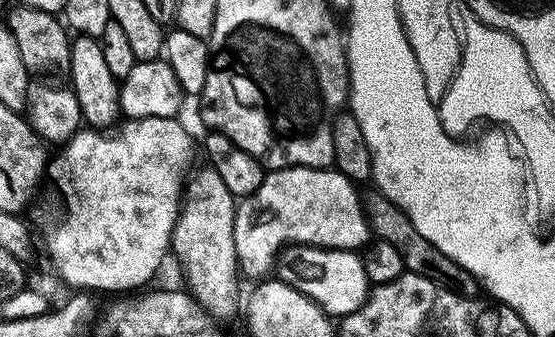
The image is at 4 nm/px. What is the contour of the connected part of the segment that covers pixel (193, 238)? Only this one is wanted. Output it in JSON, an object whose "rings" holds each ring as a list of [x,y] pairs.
{"rings":[[[202,165],[191,179],[189,176],[185,180],[178,220],[174,226],[172,255],[178,258],[190,282],[189,294],[215,317],[230,315],[240,307],[237,293],[240,272],[234,244],[235,206],[235,197],[228,193],[224,181],[220,181],[220,173],[216,173],[209,165]]]}

